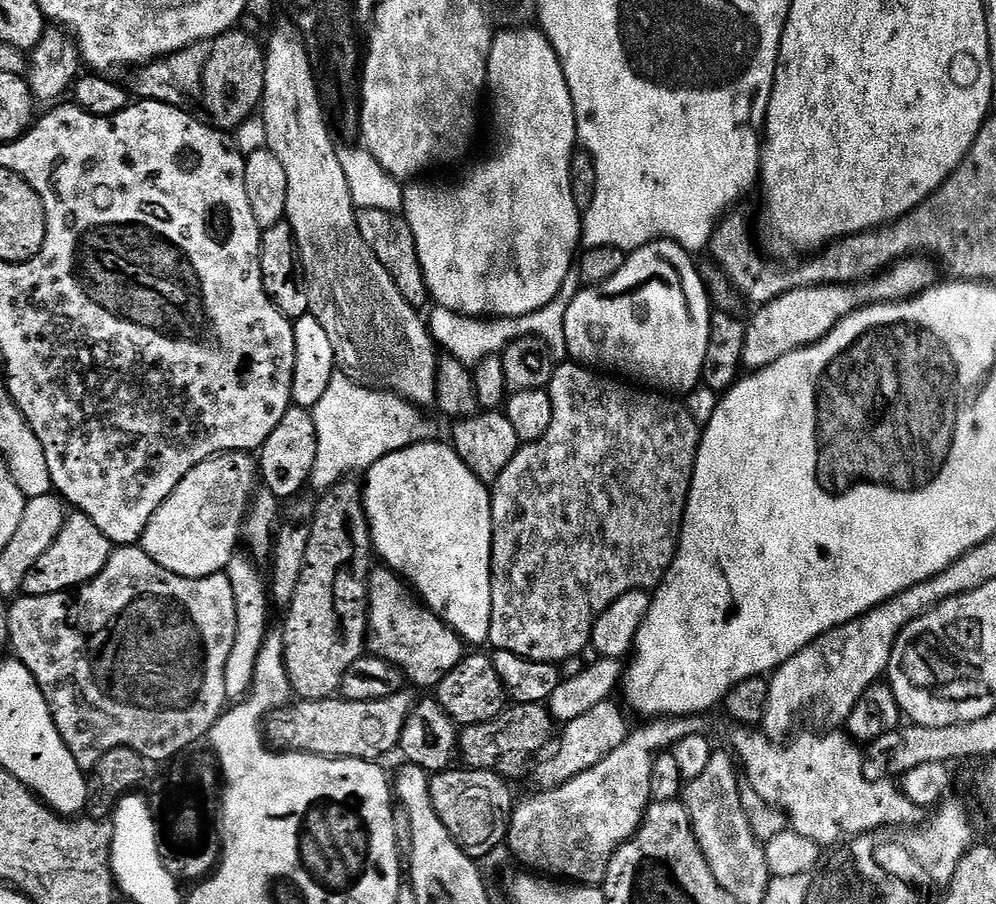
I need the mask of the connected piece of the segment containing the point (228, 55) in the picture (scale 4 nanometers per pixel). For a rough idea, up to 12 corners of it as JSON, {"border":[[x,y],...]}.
{"border":[[241,30],[135,69],[131,91],[235,130],[264,48]]}

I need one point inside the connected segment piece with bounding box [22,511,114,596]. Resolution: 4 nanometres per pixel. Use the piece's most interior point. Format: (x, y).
(80, 552)

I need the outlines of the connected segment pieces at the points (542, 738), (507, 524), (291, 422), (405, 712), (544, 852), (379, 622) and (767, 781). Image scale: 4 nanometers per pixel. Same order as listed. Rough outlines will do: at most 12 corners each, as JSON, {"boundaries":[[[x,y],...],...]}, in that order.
{"boundaries":[[[540,704],[461,727],[463,767],[515,782],[553,743]],[[575,362],[492,493],[488,644],[561,665],[676,556],[683,403]],[[307,408],[282,414],[258,450],[258,476],[277,501],[299,497],[316,457]],[[300,700],[268,713],[278,752],[379,761],[414,707]],[[649,719],[597,766],[513,809],[509,853],[603,885],[639,830],[654,762],[705,731]],[[387,566],[366,577],[366,648],[413,689],[462,662],[460,635]],[[732,736],[747,783],[821,846],[909,823],[851,736]]]}

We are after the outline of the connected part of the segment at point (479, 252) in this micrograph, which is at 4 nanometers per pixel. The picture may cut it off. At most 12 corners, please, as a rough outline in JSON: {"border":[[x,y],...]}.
{"border":[[535,27],[500,30],[501,148],[403,189],[429,297],[548,308],[582,210],[574,102]]}

